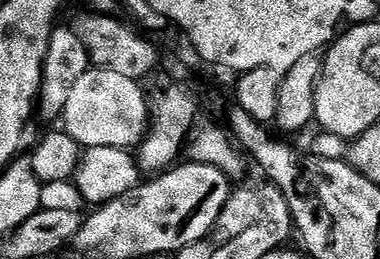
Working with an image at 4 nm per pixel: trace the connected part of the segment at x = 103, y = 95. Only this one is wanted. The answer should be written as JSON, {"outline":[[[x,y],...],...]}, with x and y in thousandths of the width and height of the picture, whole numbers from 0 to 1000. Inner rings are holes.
{"outline":[[[237,259],[234,278],[197,317],[187,378],[176,378],[166,506],[197,533],[216,575],[292,564],[339,579],[368,560],[397,494],[397,402],[382,390],[371,336],[363,313],[324,301],[324,286],[289,263]]]}

